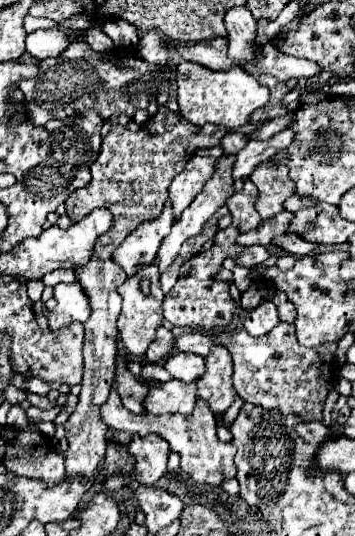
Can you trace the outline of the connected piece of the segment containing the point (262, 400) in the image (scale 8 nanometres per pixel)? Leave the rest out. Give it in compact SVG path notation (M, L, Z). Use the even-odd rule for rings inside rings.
M277 324L273 332L253 338L249 332L221 332L221 334L203 334L203 332L183 332L175 340L175 352L193 352L199 356L207 356L211 346L225 346L235 364L233 372L233 386L237 394L251 404L279 410L281 414L295 414L303 422L319 420L323 422L323 406L329 396L331 386L335 384L333 378L333 358L337 352L337 342L321 344L317 348L305 348L297 342L293 324ZM317 350L325 350L327 356L321 358Z

